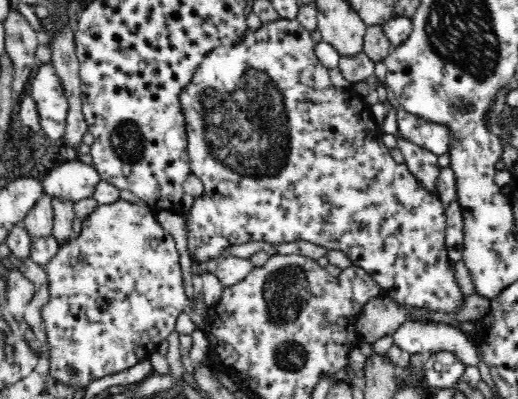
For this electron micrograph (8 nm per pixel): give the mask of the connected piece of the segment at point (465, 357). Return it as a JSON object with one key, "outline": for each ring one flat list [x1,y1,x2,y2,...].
{"outline":[[406,320,393,333,394,342,408,354,452,353,465,368,478,368,478,347,458,327,443,322]]}

